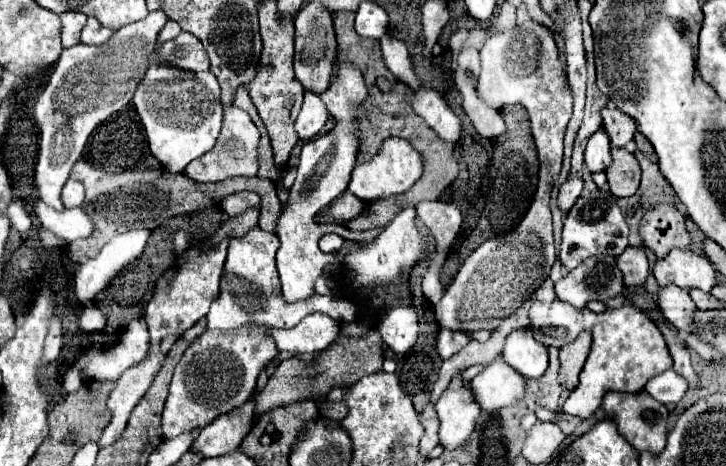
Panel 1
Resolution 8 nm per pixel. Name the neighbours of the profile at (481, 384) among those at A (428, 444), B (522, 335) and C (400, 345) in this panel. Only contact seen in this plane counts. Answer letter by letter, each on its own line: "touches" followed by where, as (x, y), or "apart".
A: apart
B: touches (513, 367)
C: apart

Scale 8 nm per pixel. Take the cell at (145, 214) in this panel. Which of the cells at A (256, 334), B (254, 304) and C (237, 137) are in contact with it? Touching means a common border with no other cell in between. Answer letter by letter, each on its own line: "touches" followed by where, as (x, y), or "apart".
A: apart
B: touches (265, 230)
C: touches (217, 182)

